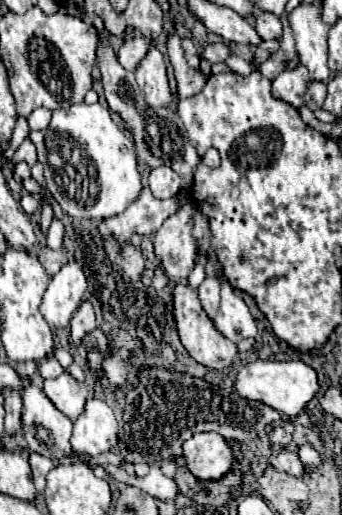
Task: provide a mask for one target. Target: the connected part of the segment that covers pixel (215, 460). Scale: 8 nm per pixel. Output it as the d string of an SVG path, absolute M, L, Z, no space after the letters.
M216 432L194 434L184 442L186 468L198 480L220 480L232 466L232 450Z

